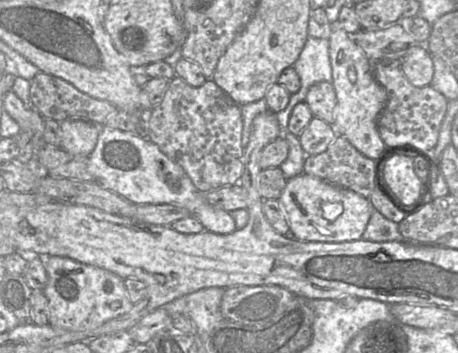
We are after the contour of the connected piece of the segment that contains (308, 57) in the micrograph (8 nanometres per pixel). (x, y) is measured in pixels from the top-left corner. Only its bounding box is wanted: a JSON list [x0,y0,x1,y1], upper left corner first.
[277,36,332,134]

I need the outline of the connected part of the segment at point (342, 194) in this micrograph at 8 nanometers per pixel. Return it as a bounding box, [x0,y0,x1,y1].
[279,172,375,242]

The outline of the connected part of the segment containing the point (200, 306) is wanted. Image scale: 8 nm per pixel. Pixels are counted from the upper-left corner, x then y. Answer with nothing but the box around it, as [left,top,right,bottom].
[163,287,225,336]

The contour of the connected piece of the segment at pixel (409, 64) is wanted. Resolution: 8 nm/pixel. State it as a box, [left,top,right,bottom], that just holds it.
[399,45,434,87]

